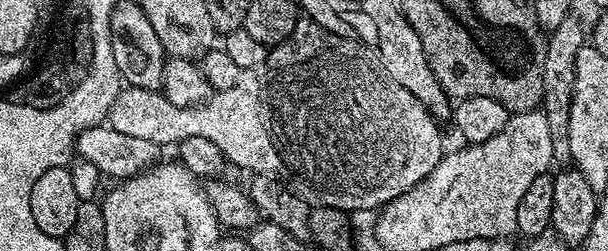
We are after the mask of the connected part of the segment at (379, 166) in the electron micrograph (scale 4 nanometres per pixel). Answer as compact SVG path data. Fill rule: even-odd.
M300 19L295 22L295 30L288 41L283 41L279 45L274 46L268 52L267 57L259 66L252 69L242 70L239 78L233 87L228 90L216 92L214 96L208 98L202 104L193 106L174 106L162 92L153 90L143 90L141 87L127 85L120 88L117 99L111 107L109 114L109 125L112 129L124 135L133 135L142 139L149 139L156 144L167 147L170 143L178 143L183 139L189 139L190 136L200 136L202 138L211 139L223 152L226 160L233 166L240 165L243 169L264 169L267 175L275 175L271 173L284 173L291 180L290 188L307 205L311 207L323 206L325 208L337 208L344 211L354 211L359 209L378 210L389 201L401 196L403 193L414 189L416 185L421 184L433 170L439 166L440 161L445 156L445 148L443 149L443 137L439 134L437 121L428 109L421 104L409 91L405 91L400 85L392 84L390 86L391 93L375 78L375 73L369 66L363 62L360 46L354 44L337 34L331 33L325 27L319 26L313 20Z

